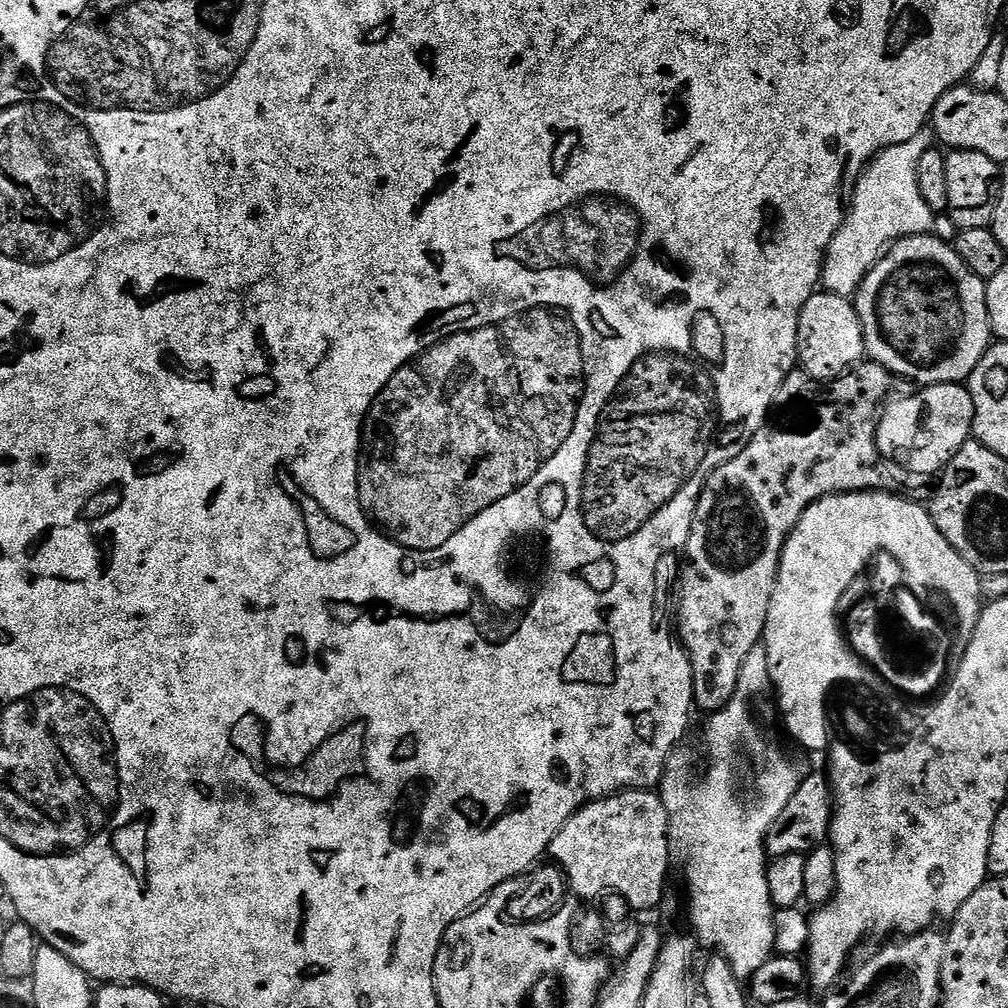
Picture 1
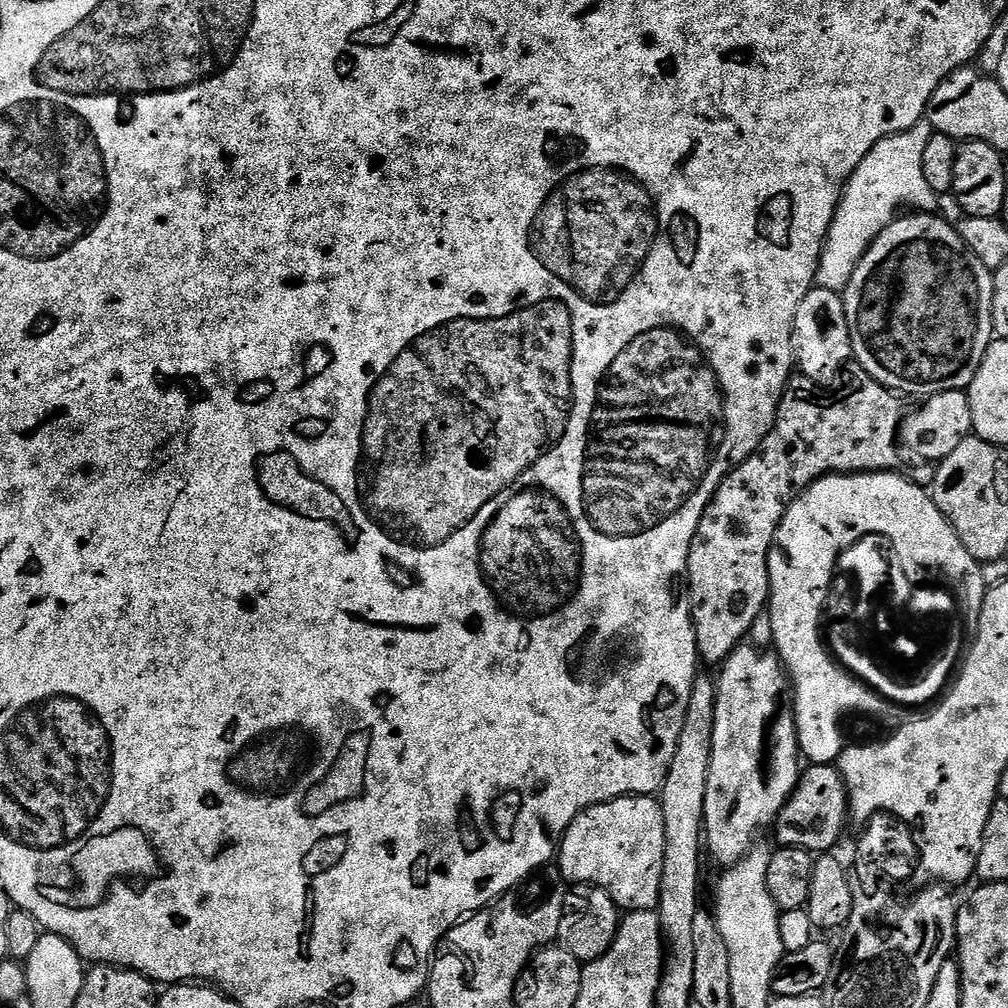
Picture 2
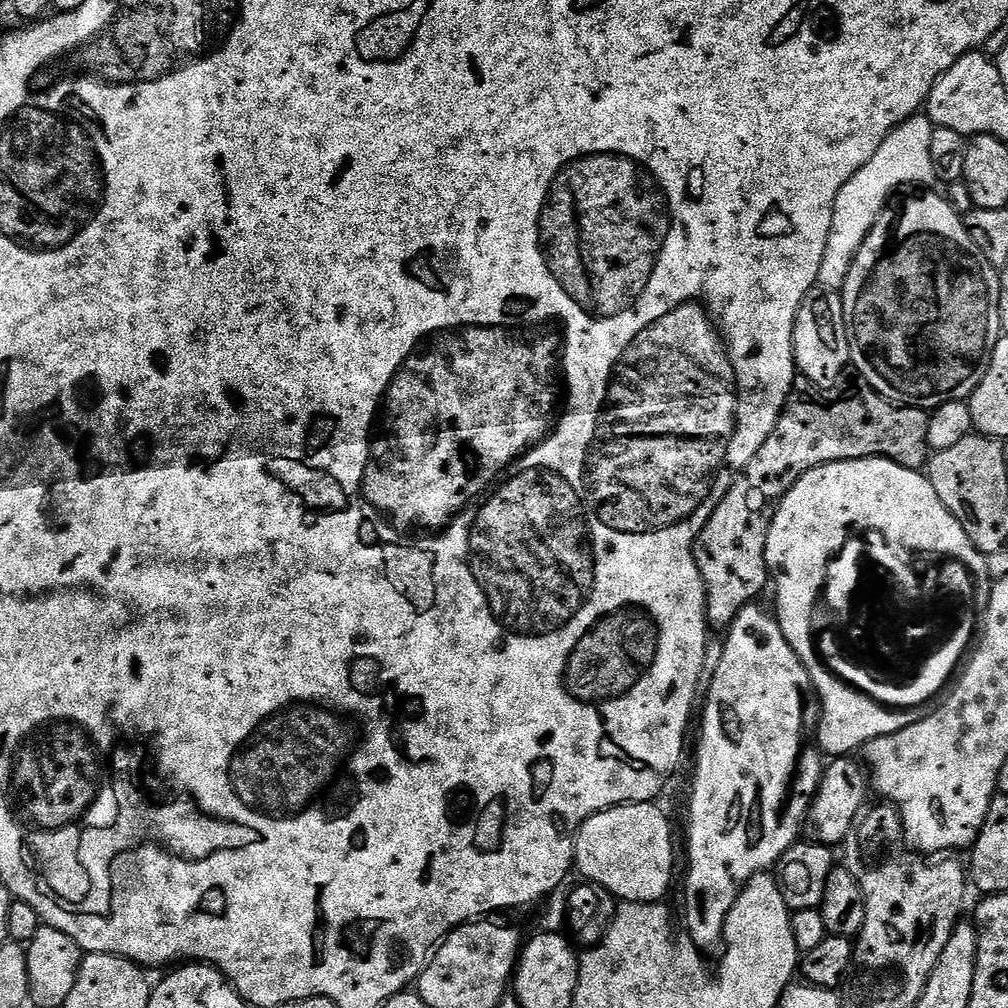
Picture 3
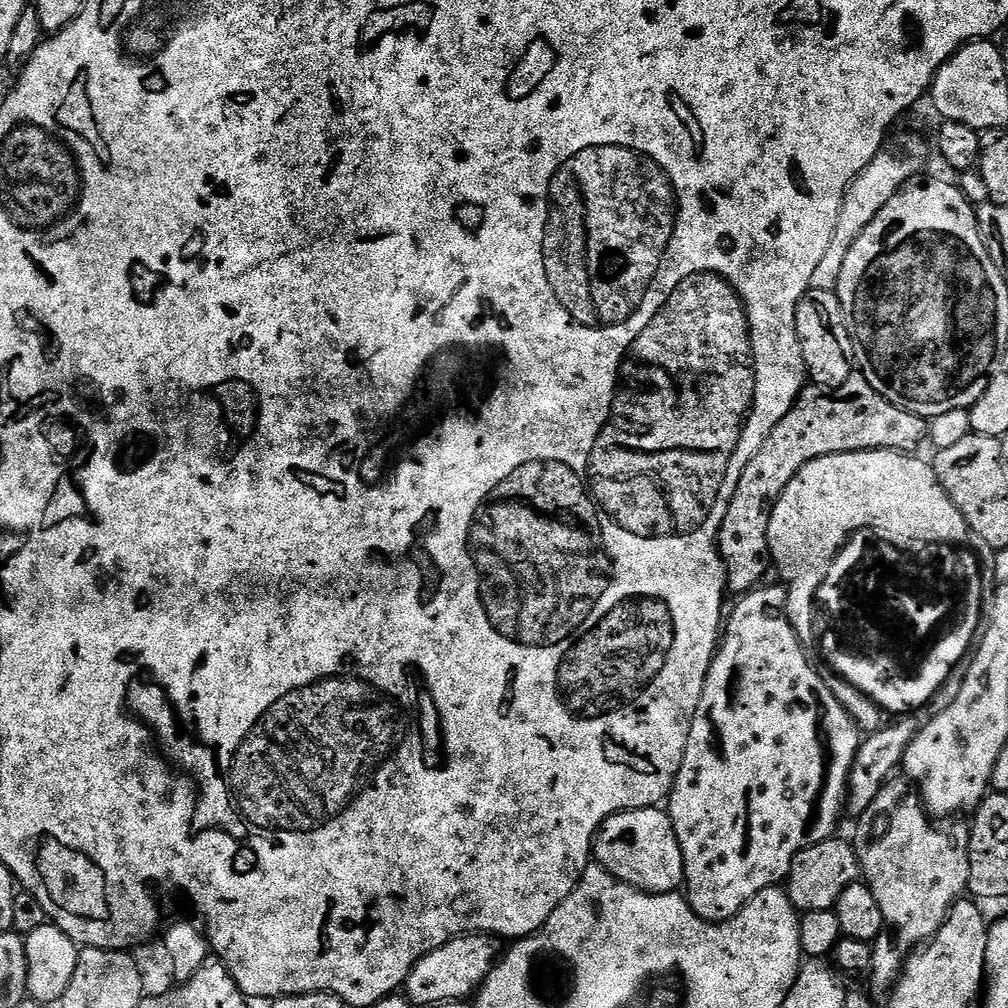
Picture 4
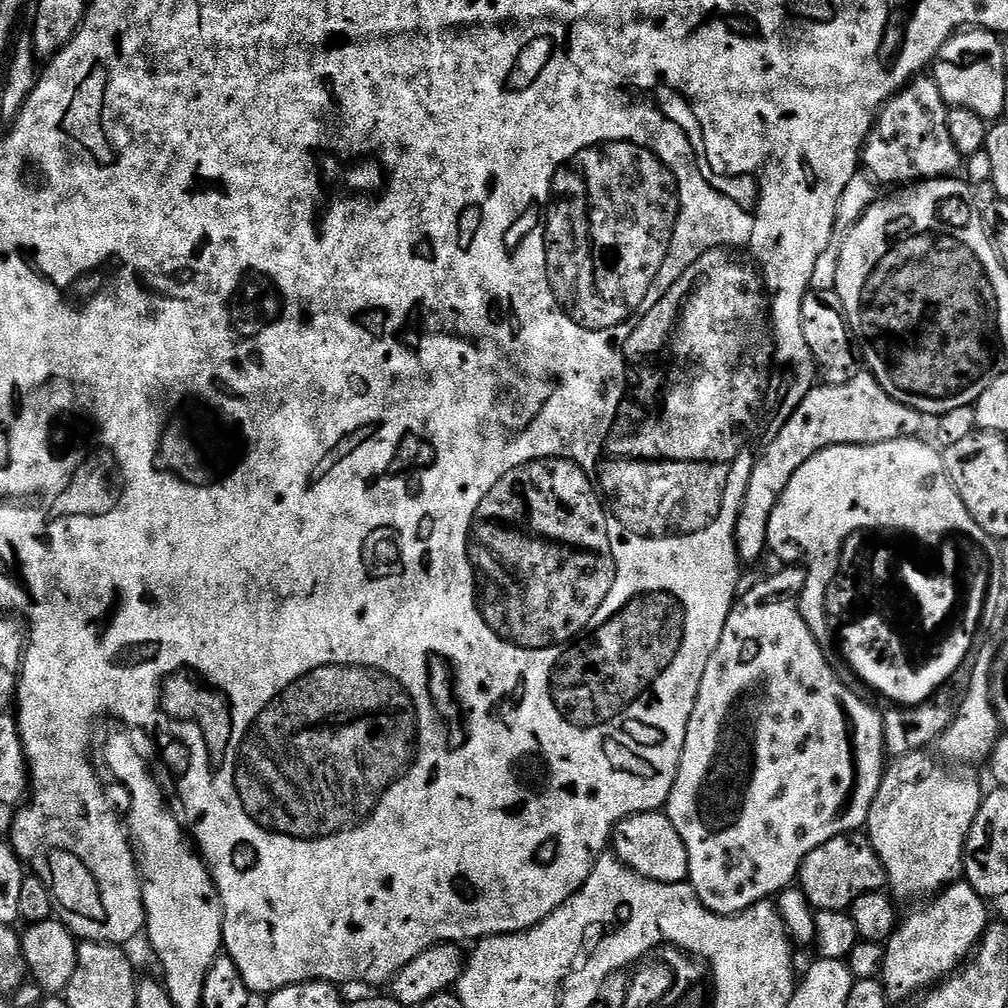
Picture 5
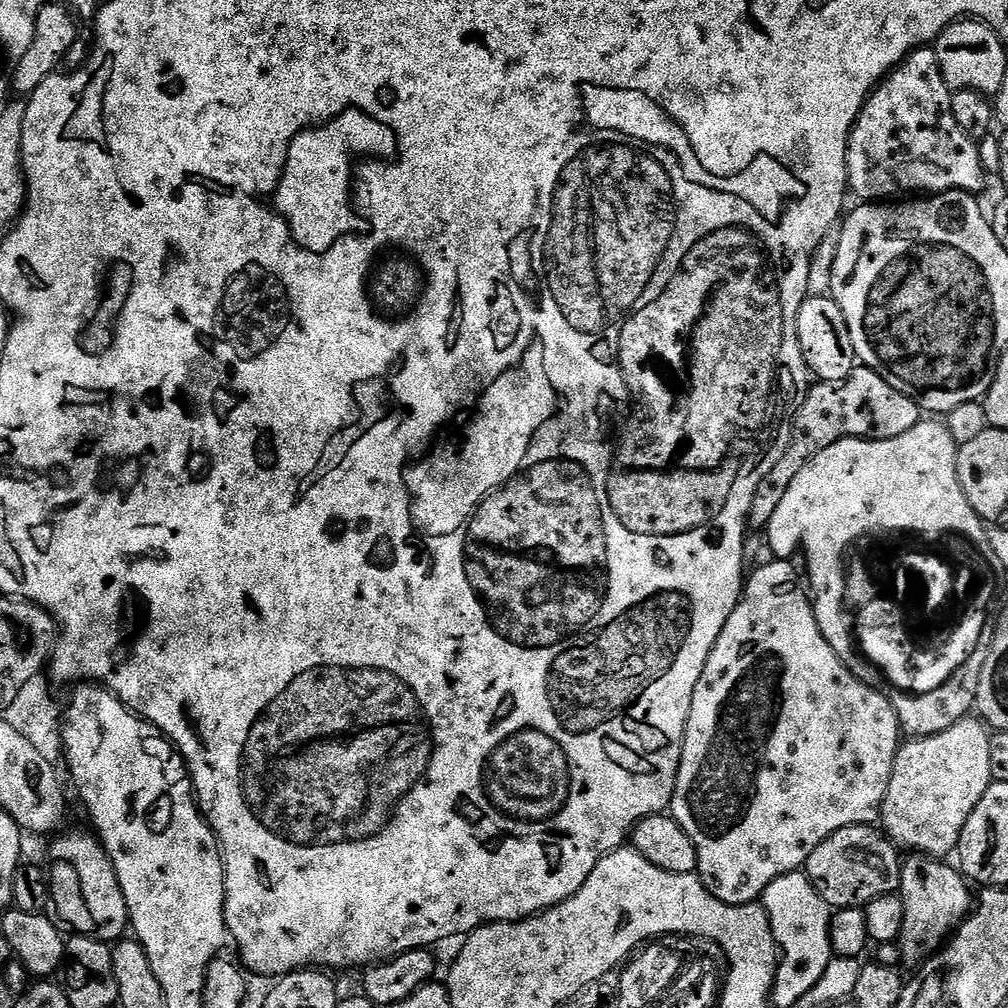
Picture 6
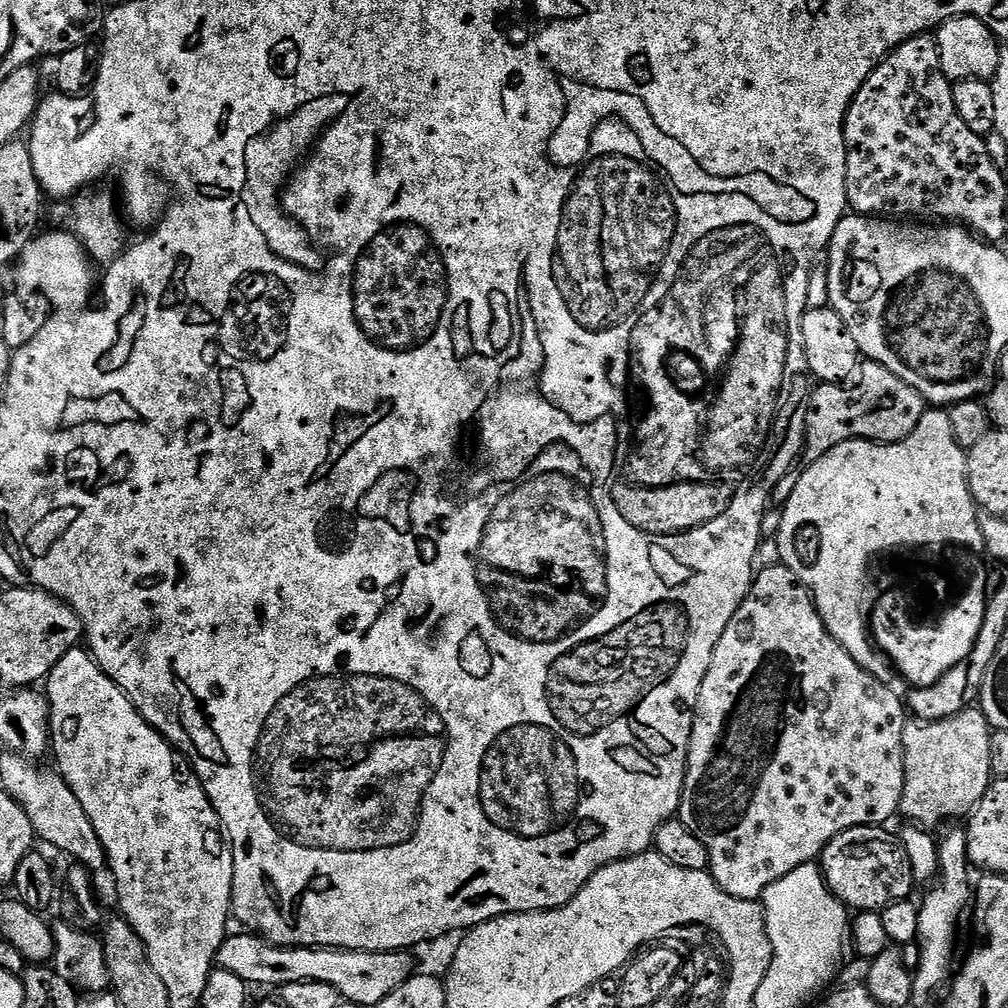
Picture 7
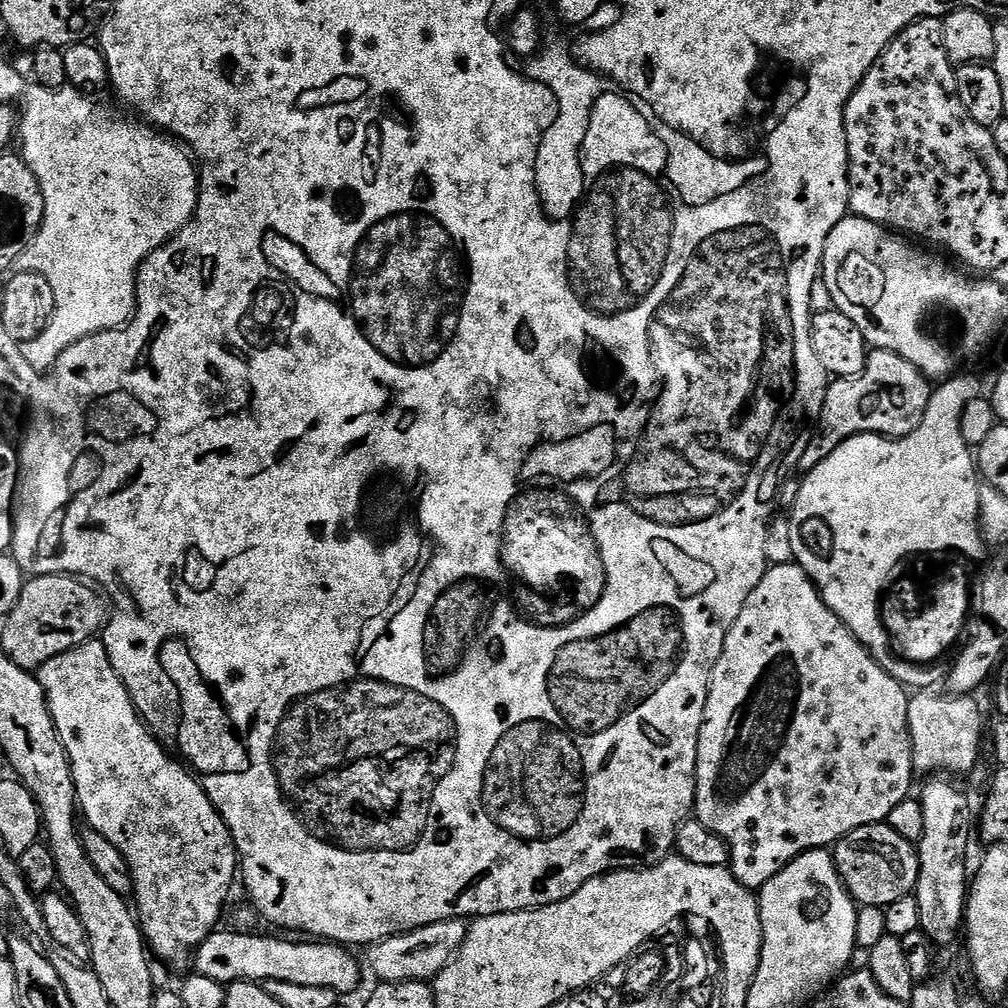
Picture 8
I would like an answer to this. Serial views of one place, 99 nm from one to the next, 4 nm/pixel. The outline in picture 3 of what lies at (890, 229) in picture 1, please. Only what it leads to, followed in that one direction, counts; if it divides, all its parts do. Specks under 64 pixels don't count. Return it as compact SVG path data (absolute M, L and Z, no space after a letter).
M917 114L906 122L902 122L874 150L874 158L838 190L834 202L834 218L830 222L830 238L826 238L826 254L822 254L822 266L818 266L817 285L825 292L840 292L846 278L850 274L850 266L854 266L854 258L858 250L862 250L862 242L870 234L870 230L878 222L878 218L889 207L888 199L899 188L907 184L937 183L934 164L930 162L930 134L933 123L927 115Z

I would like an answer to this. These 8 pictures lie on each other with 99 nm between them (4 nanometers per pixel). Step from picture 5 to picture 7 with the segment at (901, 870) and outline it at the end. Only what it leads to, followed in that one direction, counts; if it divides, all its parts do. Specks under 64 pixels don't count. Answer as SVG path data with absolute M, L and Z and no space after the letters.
M976 706L945 720L909 719L902 730L904 785L899 815L929 830L951 816L967 817L994 779L990 766L993 731Z

